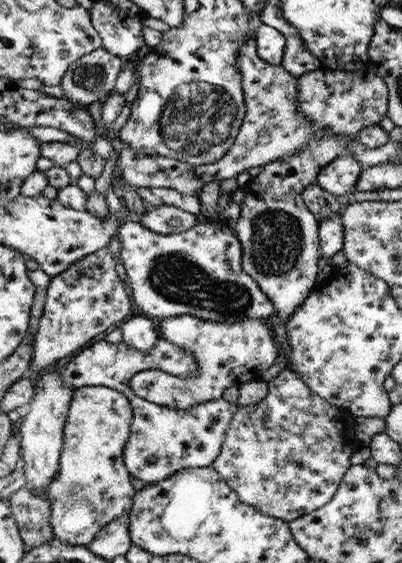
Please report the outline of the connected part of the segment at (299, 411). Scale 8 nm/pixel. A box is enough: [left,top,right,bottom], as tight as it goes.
[211,368,356,522]

